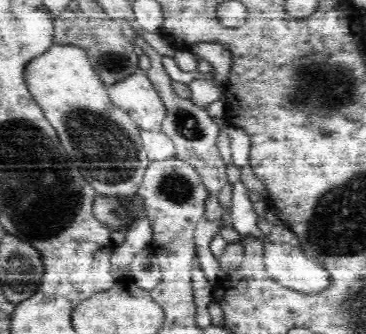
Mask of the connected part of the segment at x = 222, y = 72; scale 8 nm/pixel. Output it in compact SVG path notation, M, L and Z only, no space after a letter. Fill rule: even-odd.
M206 42L192 44L189 49L193 55L205 59L214 67L212 74L214 75L215 82L213 82L213 85L224 88L232 68L230 50L222 44Z

